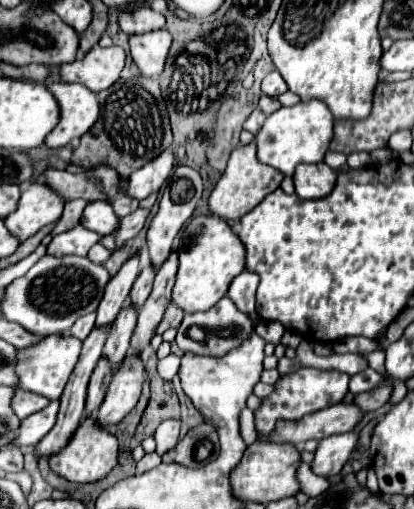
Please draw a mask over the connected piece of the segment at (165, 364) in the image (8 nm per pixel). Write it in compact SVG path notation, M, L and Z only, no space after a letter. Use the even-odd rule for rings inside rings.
M170 353L168 357L164 357L158 363L158 373L162 375L162 379L172 379L178 373L178 367L180 367L180 357L174 355L174 353Z

